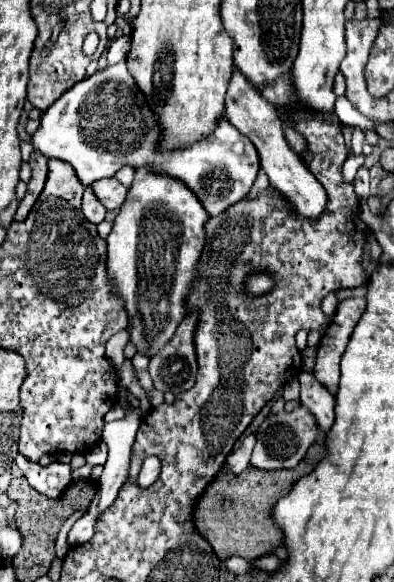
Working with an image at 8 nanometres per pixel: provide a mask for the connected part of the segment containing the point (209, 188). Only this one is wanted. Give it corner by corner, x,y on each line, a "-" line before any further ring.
122,60
86,76
70,88
70,92
58,98
42,116
42,124
36,134
32,134
32,146
48,158
72,164
84,186
100,178
112,178
126,164
134,170
148,166
156,174
166,174
186,184
210,216
224,212
250,192
260,170
260,158
254,144
224,116
204,140
188,148
160,150
158,132
158,118

